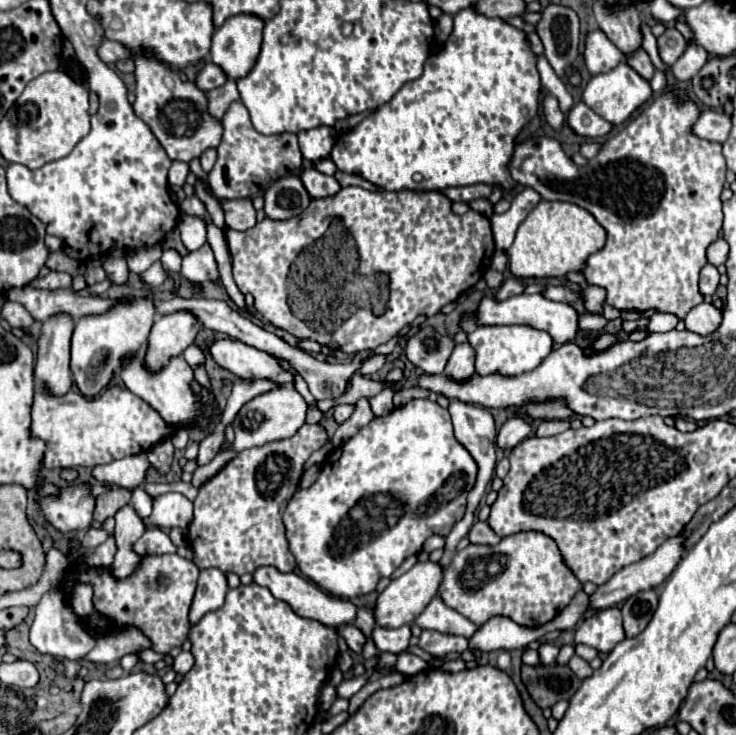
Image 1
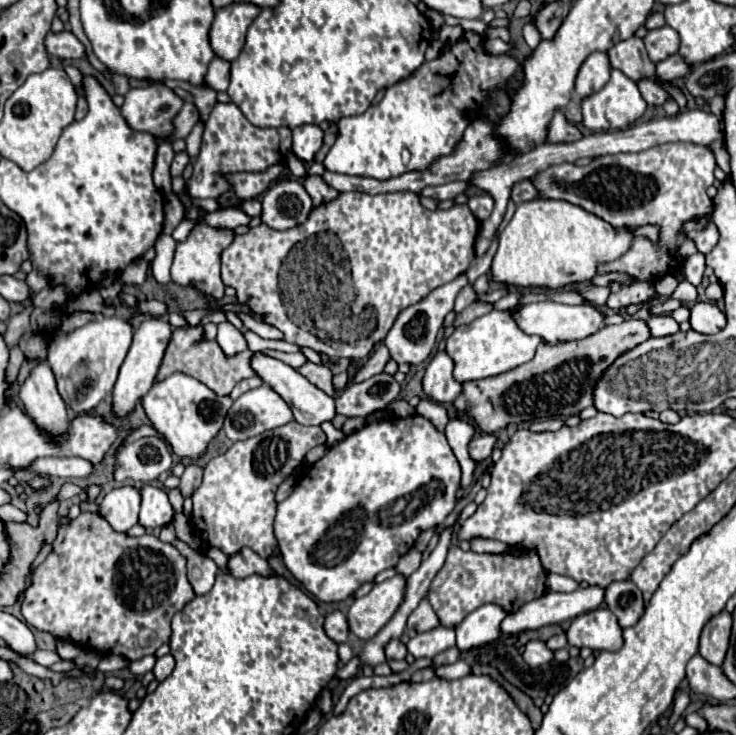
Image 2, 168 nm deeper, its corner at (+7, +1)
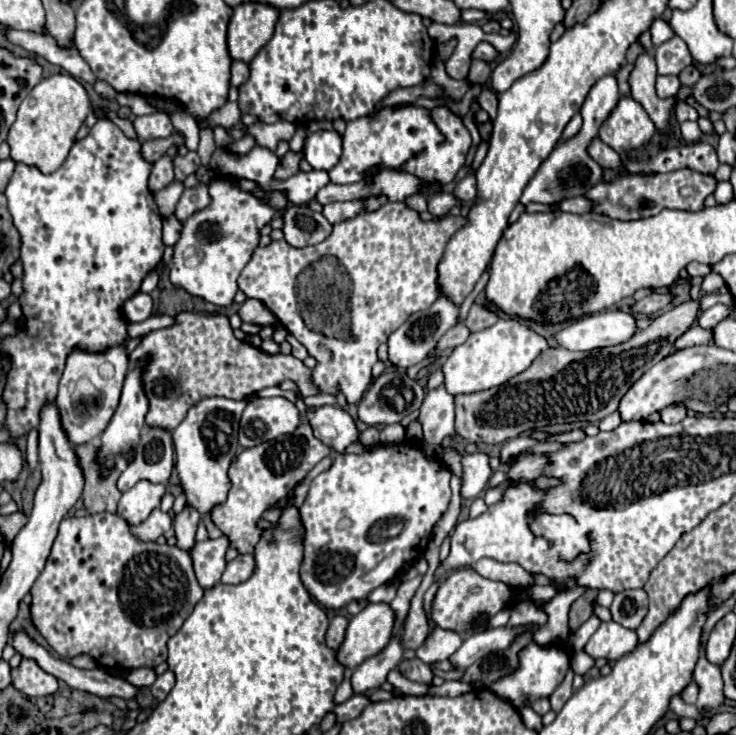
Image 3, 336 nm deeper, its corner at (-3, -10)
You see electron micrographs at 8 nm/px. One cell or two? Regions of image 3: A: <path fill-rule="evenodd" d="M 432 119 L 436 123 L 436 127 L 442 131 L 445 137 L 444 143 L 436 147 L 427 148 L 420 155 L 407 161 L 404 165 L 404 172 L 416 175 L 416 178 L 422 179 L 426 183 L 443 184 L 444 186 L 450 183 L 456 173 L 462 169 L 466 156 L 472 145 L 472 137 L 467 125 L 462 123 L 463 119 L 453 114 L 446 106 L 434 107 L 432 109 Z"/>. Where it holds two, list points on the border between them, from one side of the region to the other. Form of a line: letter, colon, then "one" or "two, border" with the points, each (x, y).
A: one

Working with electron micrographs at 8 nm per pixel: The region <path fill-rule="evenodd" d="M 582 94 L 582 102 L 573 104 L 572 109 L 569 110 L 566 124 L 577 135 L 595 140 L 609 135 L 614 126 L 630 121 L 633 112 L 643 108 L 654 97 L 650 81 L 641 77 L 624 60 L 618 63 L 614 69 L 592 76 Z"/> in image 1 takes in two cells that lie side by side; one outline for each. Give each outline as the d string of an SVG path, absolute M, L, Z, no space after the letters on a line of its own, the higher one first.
M624 60L618 63L614 69L592 76L582 94L582 102L614 126L623 125L630 121L633 112L643 108L654 97L650 81L641 77Z
M584 102L573 104L572 109L566 116L566 124L571 127L577 135L581 137L590 137L598 140L600 137L605 137L613 131L614 125L597 115Z

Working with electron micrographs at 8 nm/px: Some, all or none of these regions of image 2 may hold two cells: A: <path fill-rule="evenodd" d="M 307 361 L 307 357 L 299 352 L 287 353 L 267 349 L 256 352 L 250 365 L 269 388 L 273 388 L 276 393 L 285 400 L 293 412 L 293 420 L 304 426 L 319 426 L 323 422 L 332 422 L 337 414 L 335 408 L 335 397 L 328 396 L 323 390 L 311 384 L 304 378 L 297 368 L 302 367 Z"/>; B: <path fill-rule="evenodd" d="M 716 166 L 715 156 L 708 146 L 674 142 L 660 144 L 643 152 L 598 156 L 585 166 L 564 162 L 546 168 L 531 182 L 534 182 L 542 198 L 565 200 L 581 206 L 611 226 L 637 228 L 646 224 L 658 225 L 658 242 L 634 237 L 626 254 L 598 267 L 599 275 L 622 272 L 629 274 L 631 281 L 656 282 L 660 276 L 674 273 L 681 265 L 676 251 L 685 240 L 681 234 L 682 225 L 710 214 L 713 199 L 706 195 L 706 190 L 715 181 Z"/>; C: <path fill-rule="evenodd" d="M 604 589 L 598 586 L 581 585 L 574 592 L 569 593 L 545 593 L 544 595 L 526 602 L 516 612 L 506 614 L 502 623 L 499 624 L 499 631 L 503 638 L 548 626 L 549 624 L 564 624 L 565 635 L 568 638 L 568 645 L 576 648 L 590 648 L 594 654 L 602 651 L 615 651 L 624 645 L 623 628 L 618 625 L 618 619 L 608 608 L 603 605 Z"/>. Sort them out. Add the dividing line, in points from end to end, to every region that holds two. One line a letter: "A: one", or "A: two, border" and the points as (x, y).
A: two, border (261, 353), (280, 359), (296, 369)
B: one
C: two, border (602, 605), (576, 615), (565, 624)

